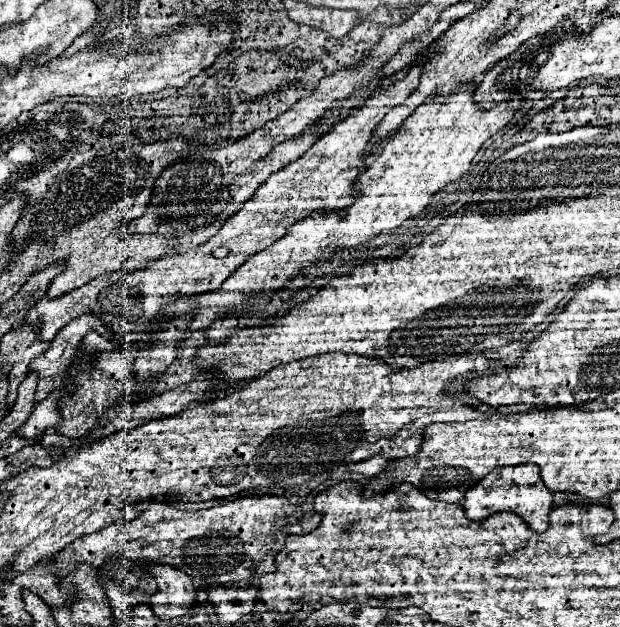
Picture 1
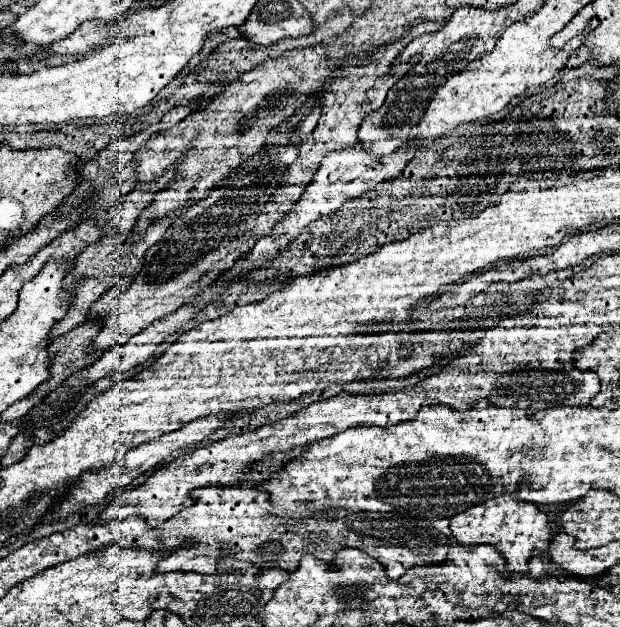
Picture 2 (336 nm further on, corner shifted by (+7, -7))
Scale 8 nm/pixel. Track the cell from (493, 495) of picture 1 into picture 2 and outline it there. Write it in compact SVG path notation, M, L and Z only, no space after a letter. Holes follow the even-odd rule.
M515 491L508 499L491 499L487 503L469 507L467 511L455 515L449 525L453 537L463 545L479 545L479 543L495 545L509 563L505 575L527 573L527 561L533 549L547 549L551 543L551 529L547 515L541 513L533 503L519 501L518 494L519 491Z

